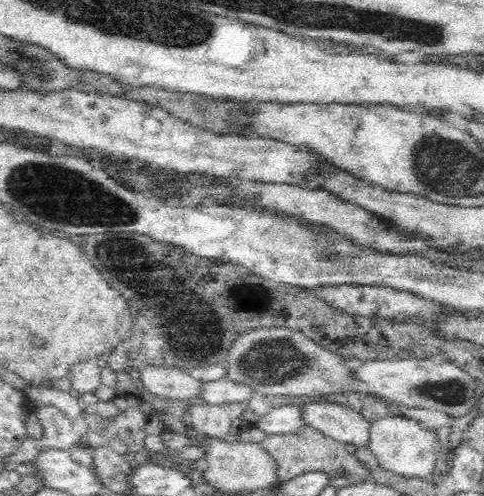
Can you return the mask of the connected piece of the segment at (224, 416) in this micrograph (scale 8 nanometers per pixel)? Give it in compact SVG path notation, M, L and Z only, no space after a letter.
M249 403L232 404L198 404L189 409L191 431L198 435L222 439L228 431L232 421L242 417L242 413L249 409Z

